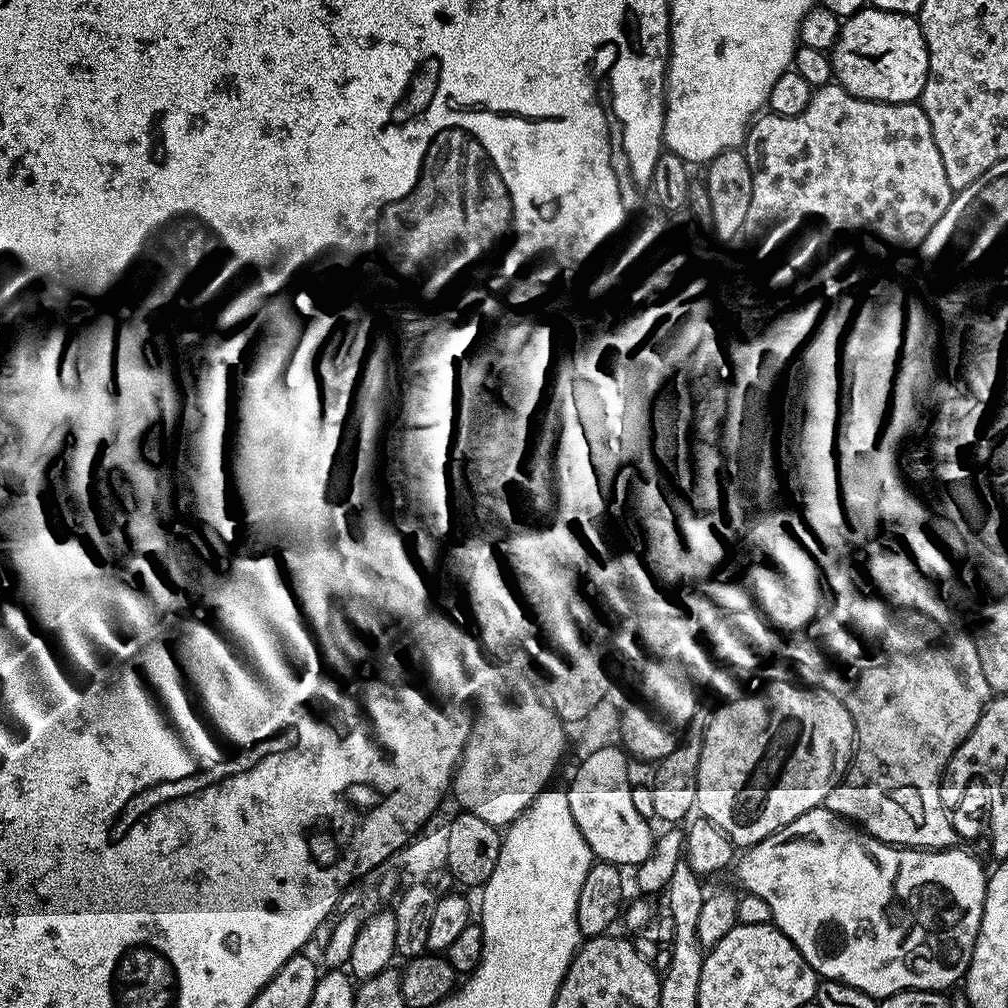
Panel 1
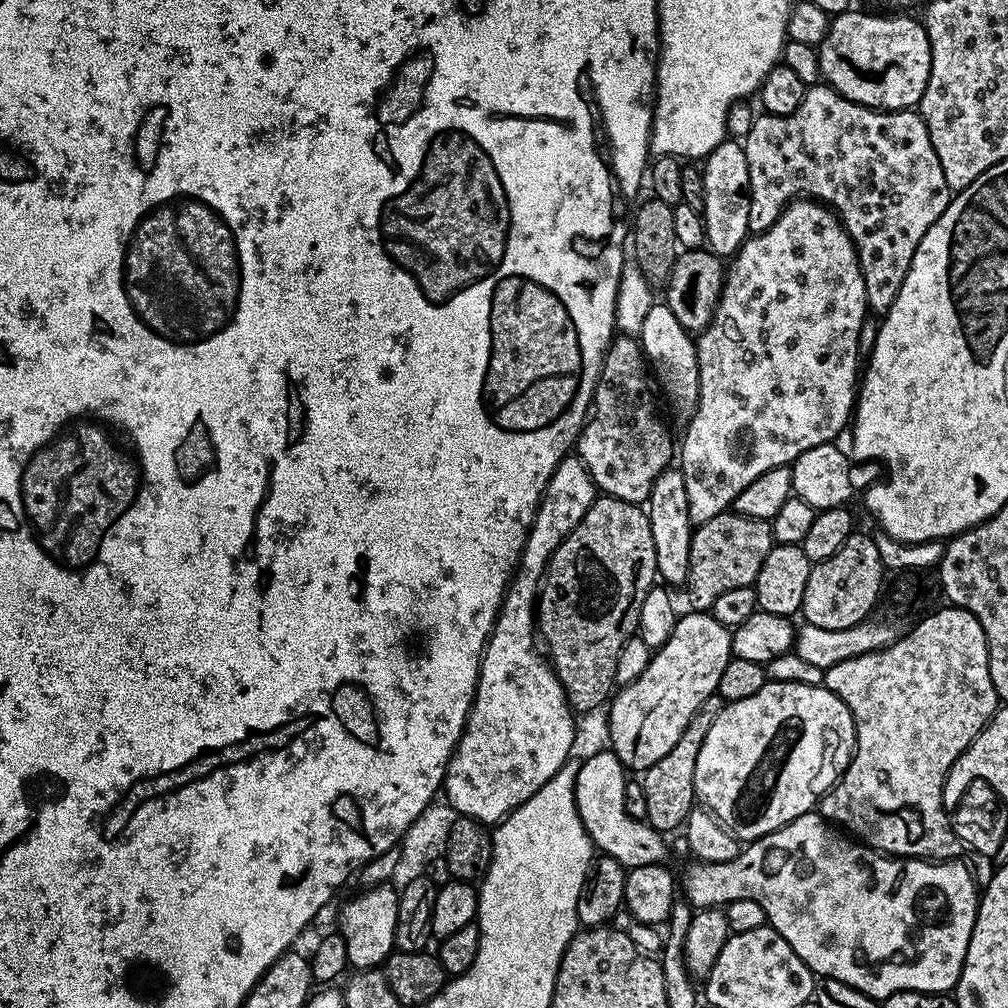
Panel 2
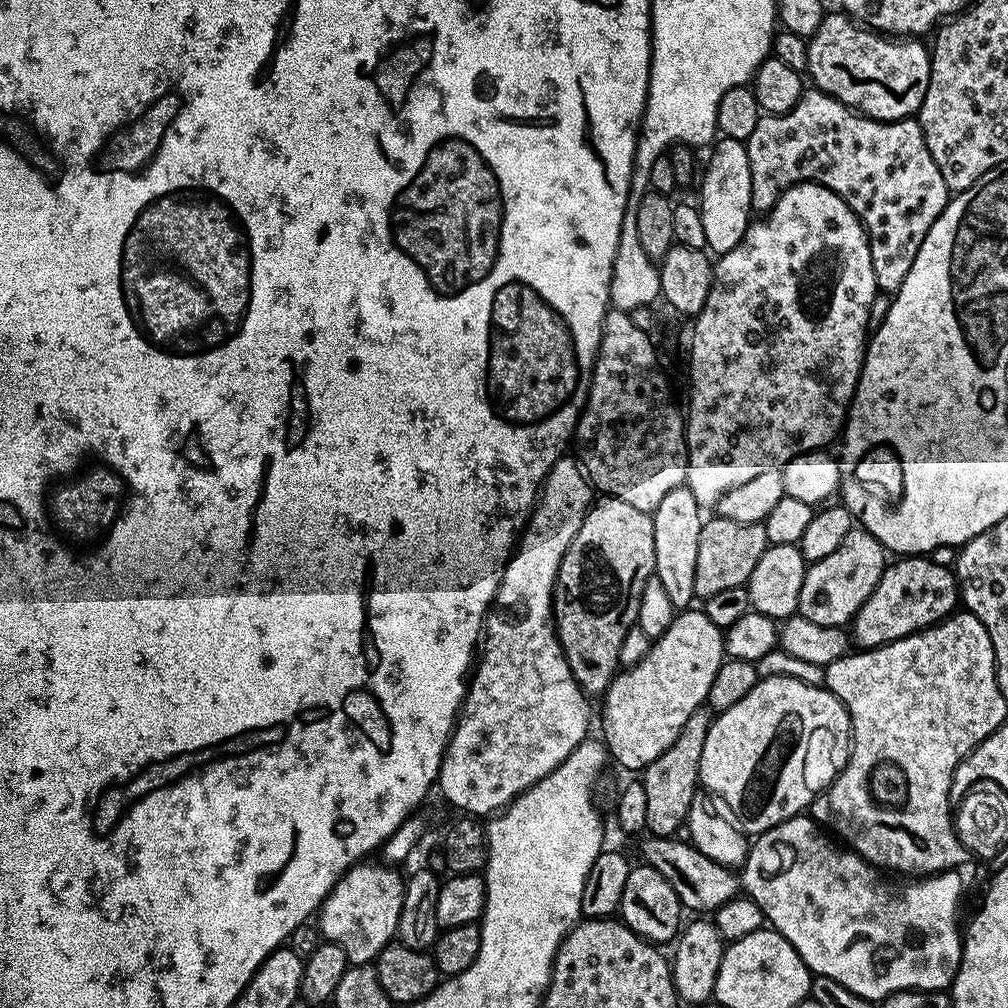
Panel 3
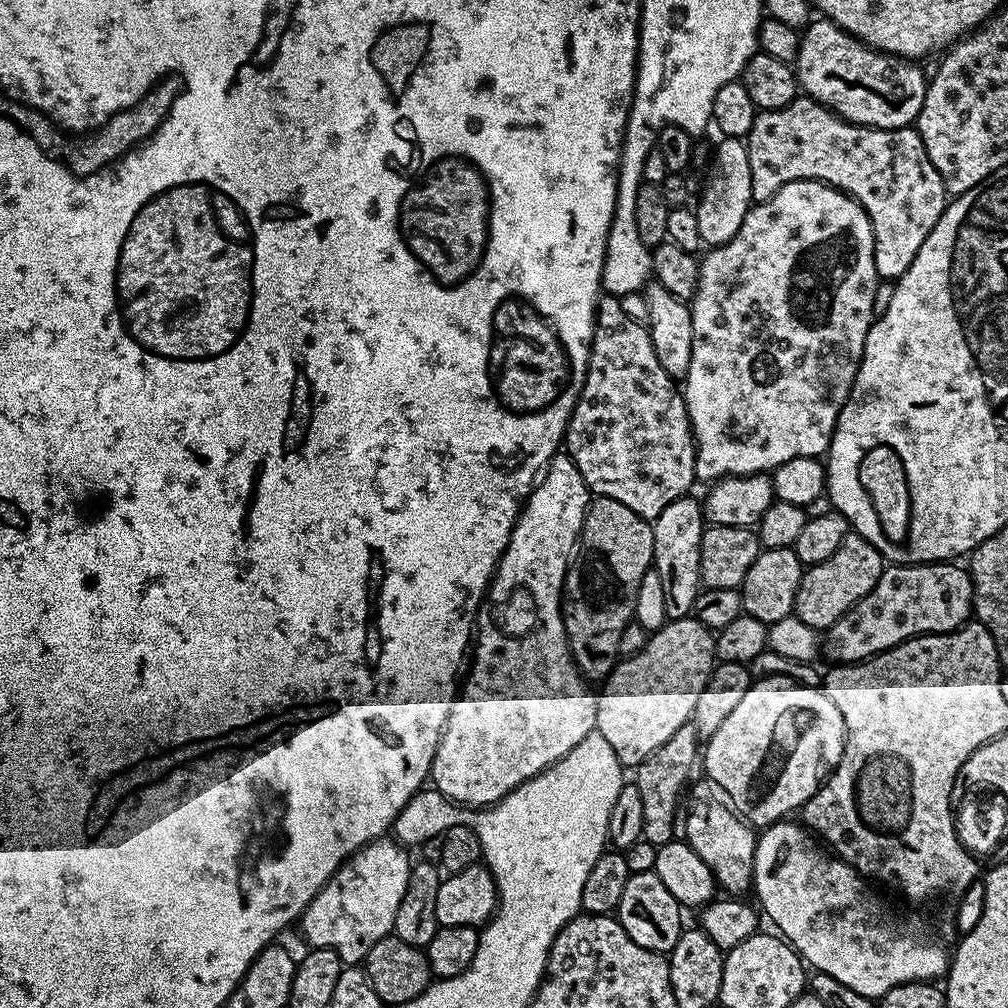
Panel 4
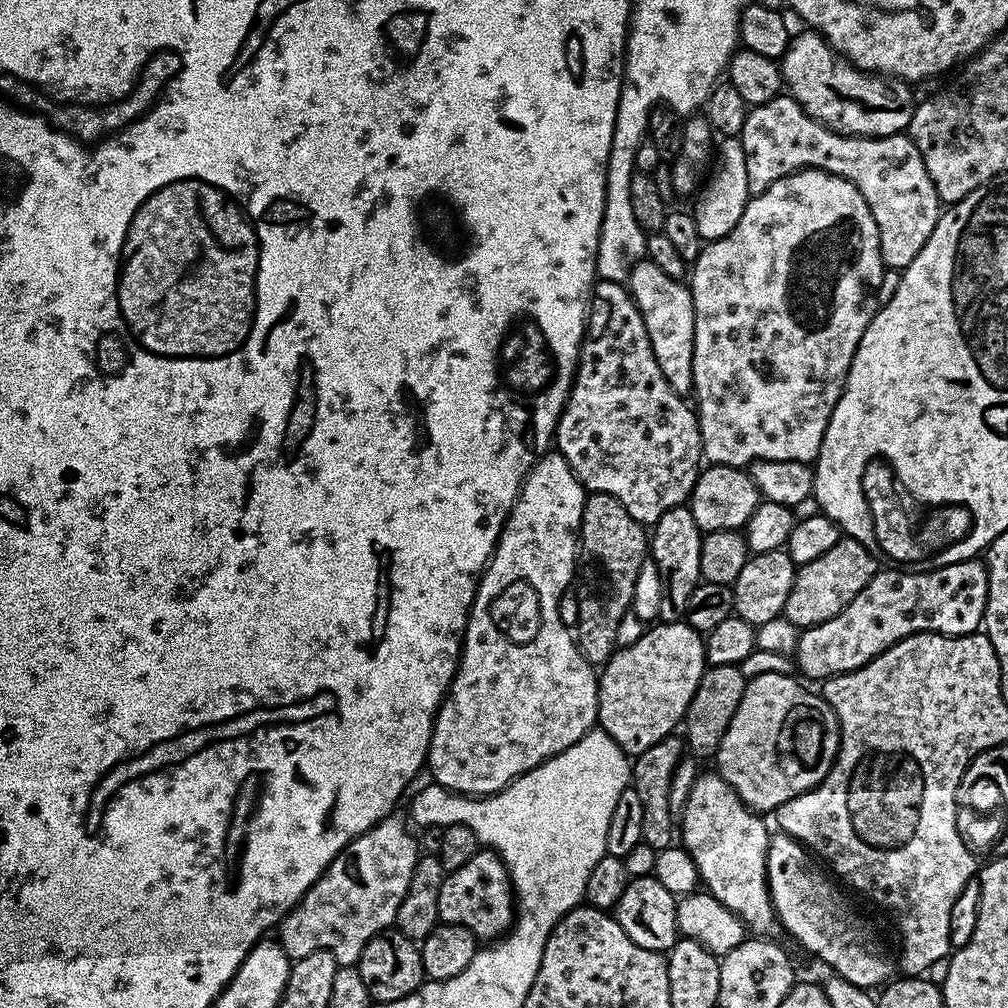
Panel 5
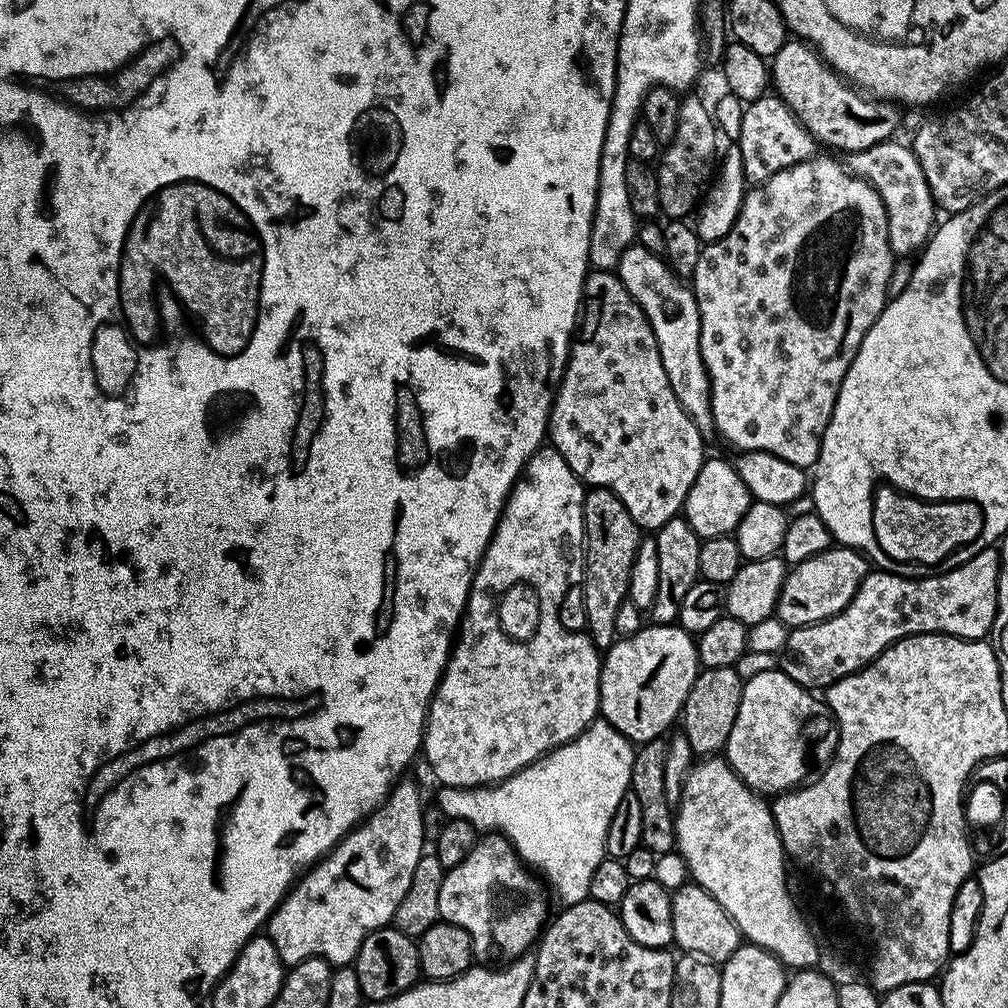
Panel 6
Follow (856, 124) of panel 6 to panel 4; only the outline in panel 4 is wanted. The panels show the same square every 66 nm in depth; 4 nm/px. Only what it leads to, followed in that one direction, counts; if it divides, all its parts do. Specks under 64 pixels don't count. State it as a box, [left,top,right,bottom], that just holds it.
[794,18,929,128]

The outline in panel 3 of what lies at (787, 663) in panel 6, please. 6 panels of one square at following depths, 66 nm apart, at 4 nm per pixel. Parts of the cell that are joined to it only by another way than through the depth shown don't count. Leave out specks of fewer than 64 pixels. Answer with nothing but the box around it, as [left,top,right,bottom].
[850,555,961,649]

